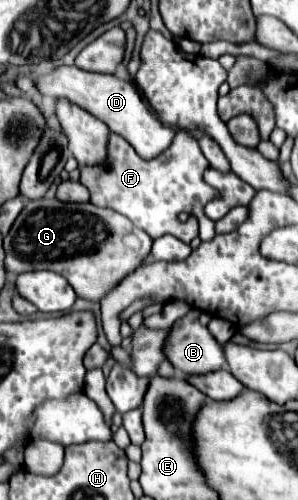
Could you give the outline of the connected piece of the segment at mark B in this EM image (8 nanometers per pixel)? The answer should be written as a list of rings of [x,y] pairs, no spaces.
[[[192,308],[170,328],[170,340],[166,340],[166,360],[180,374],[206,374],[226,368],[222,346],[200,324],[198,316],[200,312]]]

